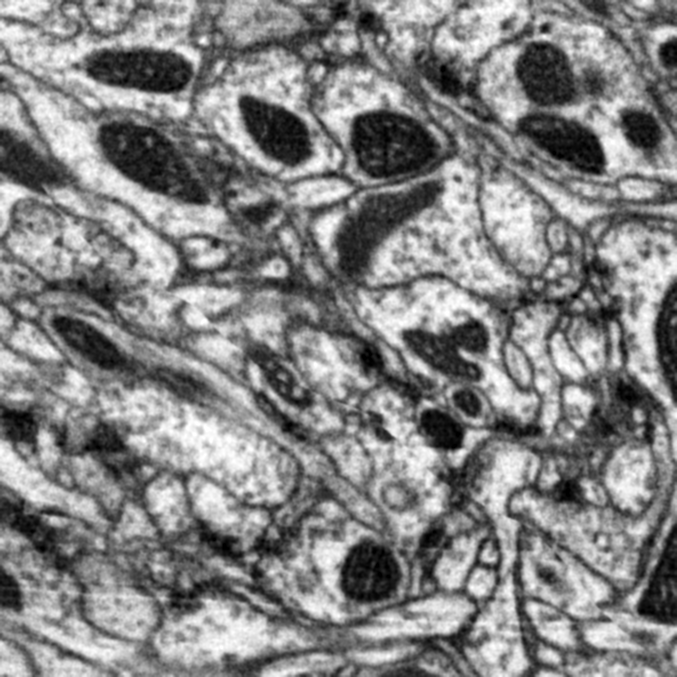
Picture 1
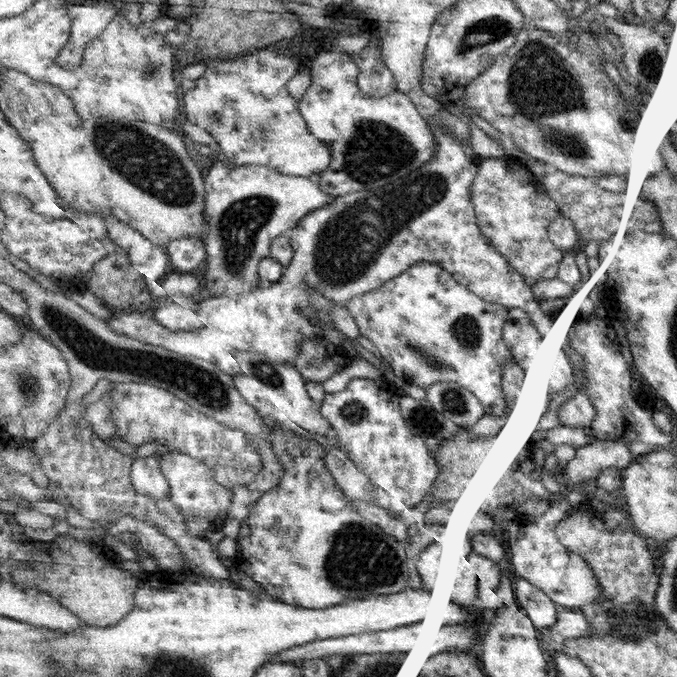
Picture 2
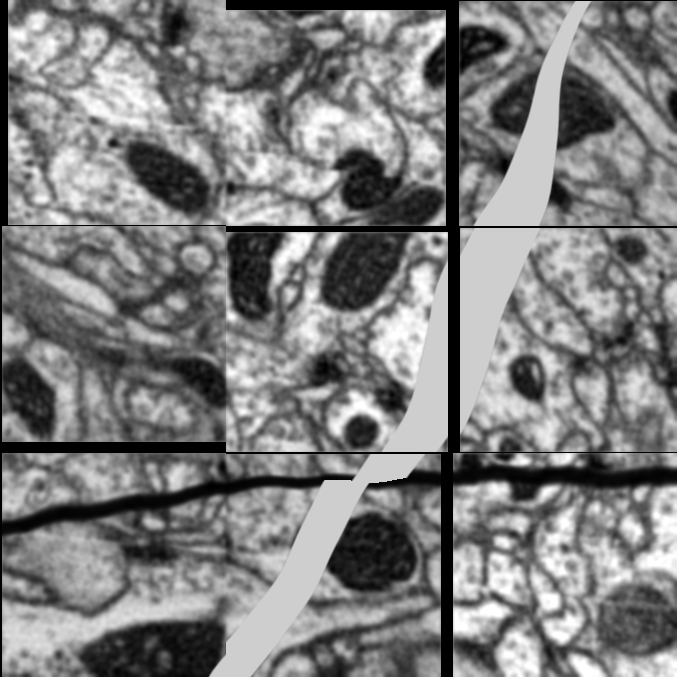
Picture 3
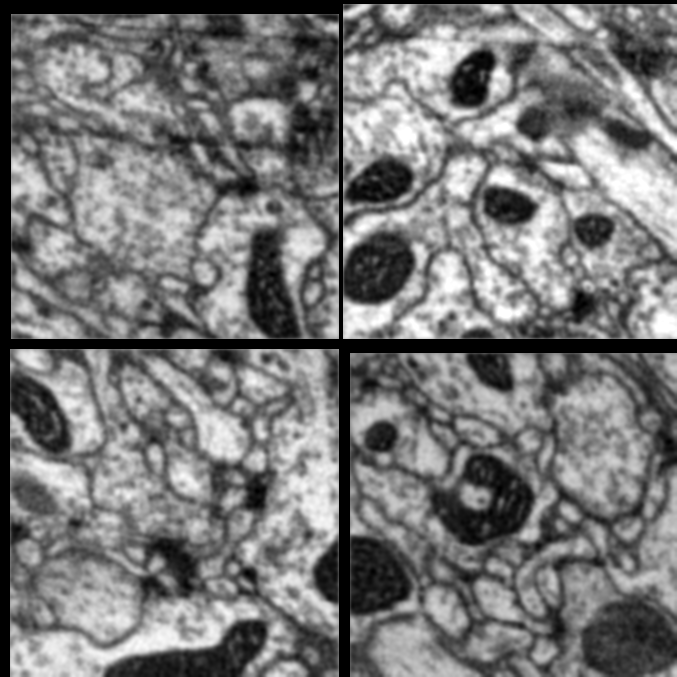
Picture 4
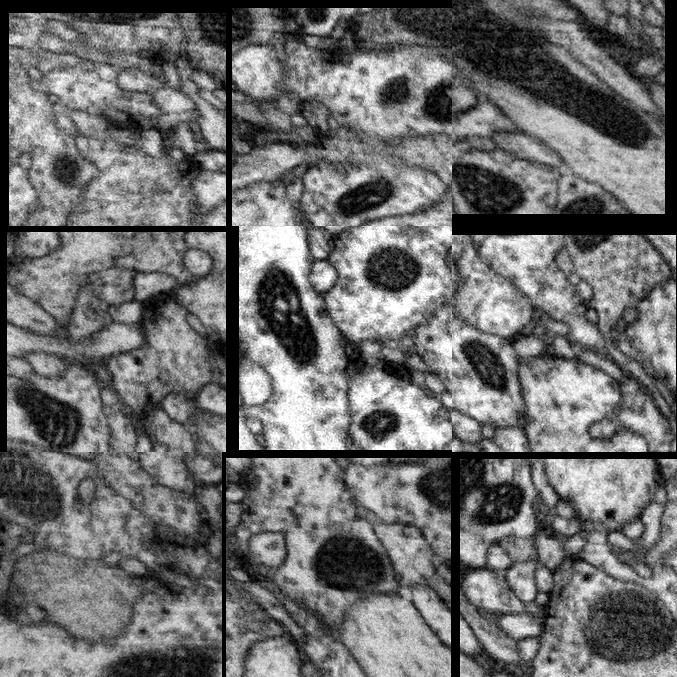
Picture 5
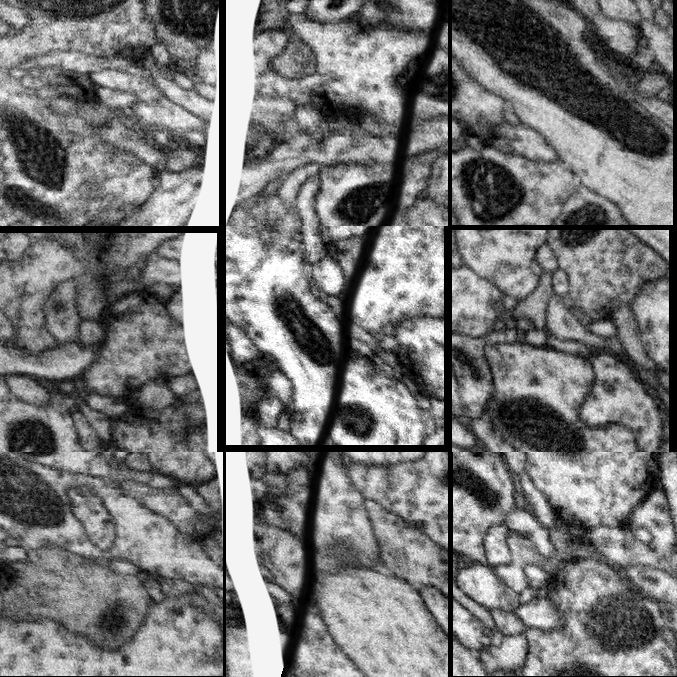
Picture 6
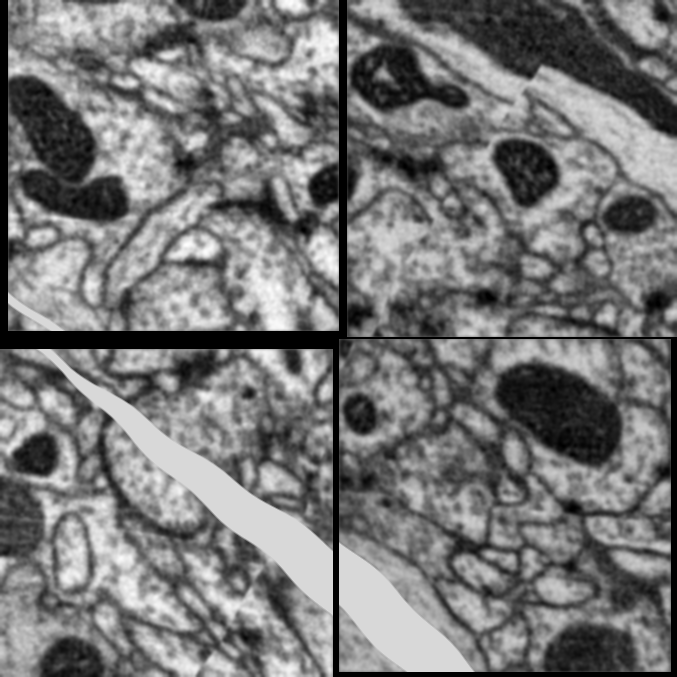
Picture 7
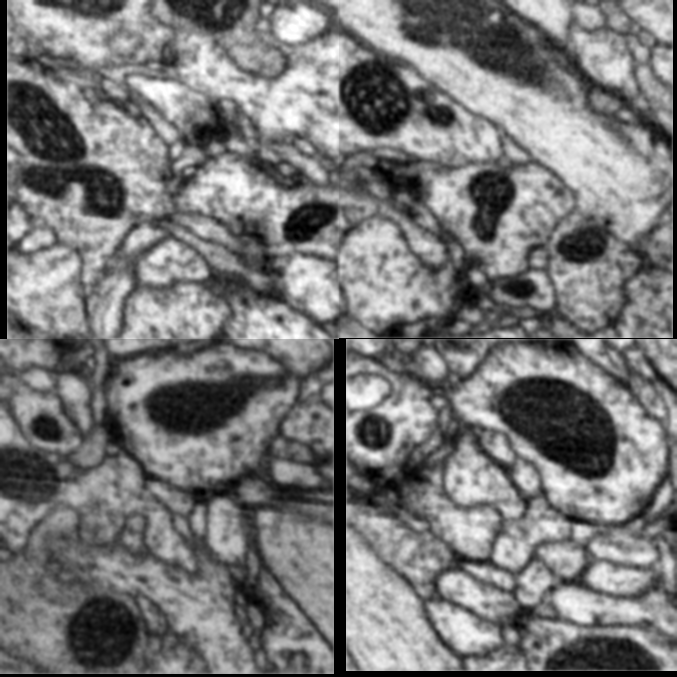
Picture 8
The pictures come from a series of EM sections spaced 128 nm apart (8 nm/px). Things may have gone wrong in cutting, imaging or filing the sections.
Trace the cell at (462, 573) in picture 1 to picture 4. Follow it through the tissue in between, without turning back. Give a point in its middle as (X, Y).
(443, 604)

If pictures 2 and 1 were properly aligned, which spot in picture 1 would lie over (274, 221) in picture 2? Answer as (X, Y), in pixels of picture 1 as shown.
(284, 216)

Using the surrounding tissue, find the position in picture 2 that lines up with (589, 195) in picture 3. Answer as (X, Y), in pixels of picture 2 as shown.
(559, 169)

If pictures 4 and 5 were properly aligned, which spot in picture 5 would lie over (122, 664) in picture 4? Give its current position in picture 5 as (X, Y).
(110, 652)

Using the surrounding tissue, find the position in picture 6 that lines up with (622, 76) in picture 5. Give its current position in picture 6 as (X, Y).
(638, 84)

